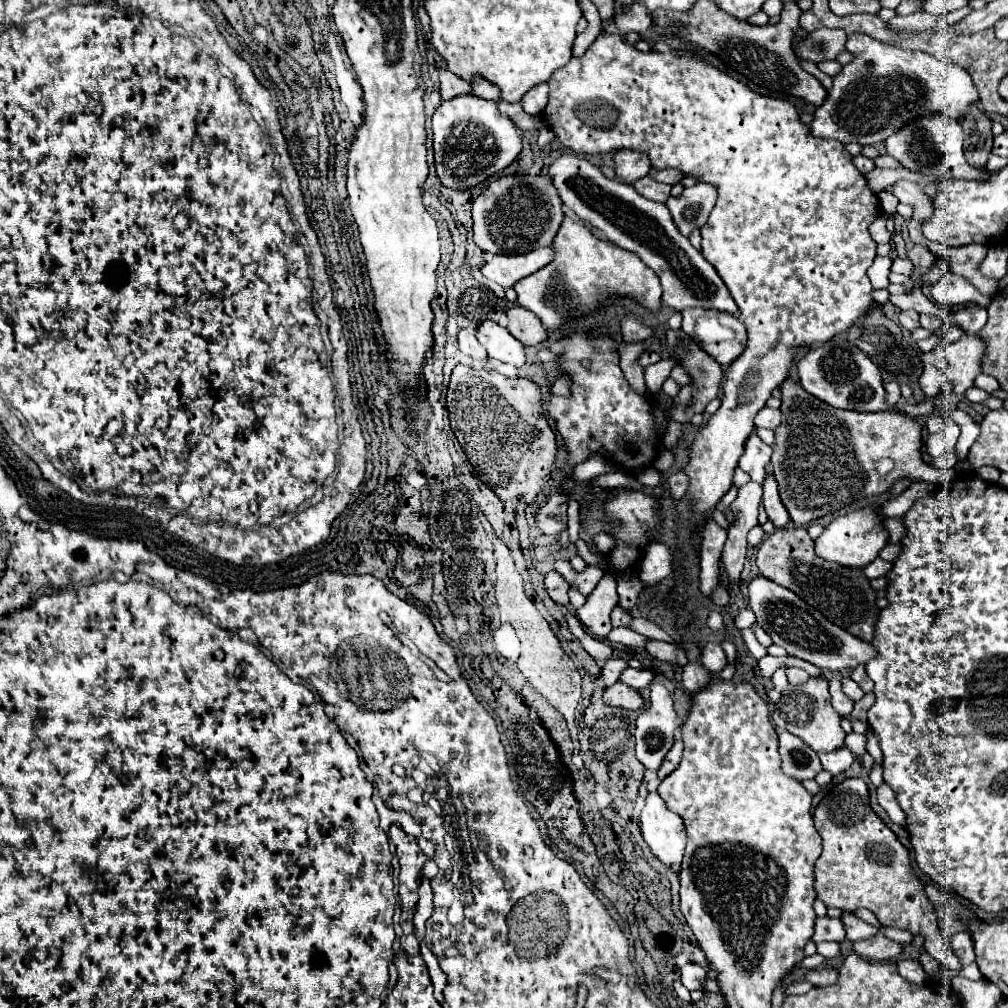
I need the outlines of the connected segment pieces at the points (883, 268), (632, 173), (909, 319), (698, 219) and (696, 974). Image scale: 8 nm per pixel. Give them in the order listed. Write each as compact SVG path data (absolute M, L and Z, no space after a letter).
M877 256L875 262L869 268L869 280L873 288L887 288L889 286L889 268L891 268L891 258Z
M621 150L615 154L615 174L627 184L633 184L635 180L647 176L649 168L651 168L651 162L643 152Z
M909 310L909 312L901 312L899 314L899 324L907 330L915 330L919 326L919 314L915 310Z
M699 182L697 186L685 188L683 194L677 198L669 196L665 204L673 214L679 232L689 236L691 230L701 228L707 222L715 202L717 202L717 186L709 182Z
M685 964L679 968L679 980L687 990L703 990L705 974L707 972L697 964Z

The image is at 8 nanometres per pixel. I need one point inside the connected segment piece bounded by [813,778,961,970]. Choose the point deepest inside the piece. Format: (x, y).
(863, 865)

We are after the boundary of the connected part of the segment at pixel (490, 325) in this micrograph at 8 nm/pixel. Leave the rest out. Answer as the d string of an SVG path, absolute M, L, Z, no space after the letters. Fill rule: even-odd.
M485 320L475 330L477 340L485 346L487 354L495 360L521 368L525 364L525 346L519 344L503 326L493 320Z

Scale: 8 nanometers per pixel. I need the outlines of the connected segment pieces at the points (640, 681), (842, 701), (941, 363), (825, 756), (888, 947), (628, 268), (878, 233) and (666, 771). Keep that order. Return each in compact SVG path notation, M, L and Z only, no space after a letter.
M625 668L619 676L619 682L631 686L633 690L641 690L645 686L649 686L653 682L655 674L649 670L633 670L633 668Z
M837 678L829 680L829 692L831 692L831 704L839 712L839 716L847 718L853 710L853 700L847 698L847 694L841 690L841 682Z
M963 334L957 342L945 346L945 358L941 346L937 346L935 352L935 366L953 382L955 394L963 394L973 386L975 376L981 374L981 358L985 354L985 342L979 336Z
M841 746L841 748L833 750L833 752L819 752L819 758L821 758L823 768L829 770L833 776L845 772L855 760L855 756L849 752L847 746Z
M881 932L867 938L867 940L859 940L853 944L853 952L859 954L861 958L867 960L895 960L895 956L901 952L901 944L885 938Z
M569 216L563 218L561 228L555 236L553 246L559 250L555 262L547 264L543 270L519 280L513 290L517 292L517 302L535 312L545 328L557 330L567 318L589 314L609 296L623 294L639 300L651 312L661 306L661 286L657 274L646 266L637 254L625 252L623 248L599 240L585 228L579 220Z
M883 212L883 214L877 216L877 218L873 220L873 224L869 226L869 234L871 234L871 238L873 238L877 244L889 244L889 242L891 242L891 232L885 228L885 224L887 224L887 214Z
M675 740L673 748L667 752L667 756L665 756L665 760L663 760L661 768L657 770L659 780L667 778L667 776L669 776L669 774L679 766L679 762L681 762L681 754L683 754L683 742L681 742L681 740Z

